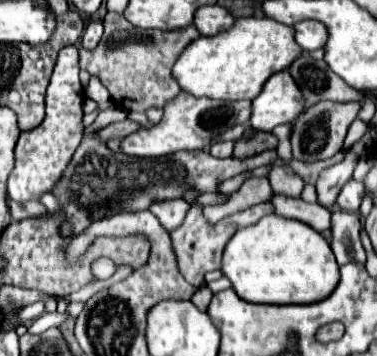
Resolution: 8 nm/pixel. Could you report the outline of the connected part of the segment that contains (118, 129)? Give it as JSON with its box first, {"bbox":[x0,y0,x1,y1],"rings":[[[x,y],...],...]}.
{"bbox":[99,119,141,141],"rings":[[[123,119],[123,121],[119,121],[119,123],[111,123],[111,125],[107,125],[105,129],[99,131],[99,135],[101,135],[103,141],[107,141],[109,137],[119,137],[119,139],[123,139],[125,135],[129,135],[129,133],[133,133],[133,131],[137,131],[137,129],[141,129],[141,123]]]}

